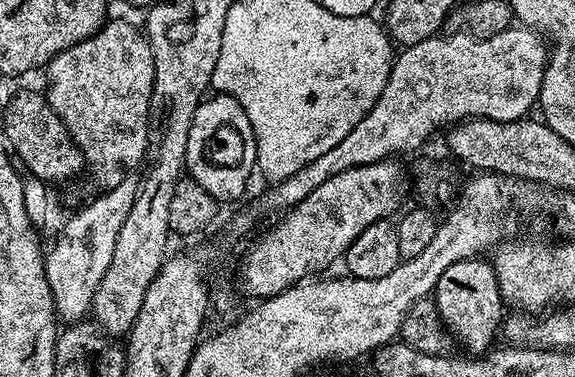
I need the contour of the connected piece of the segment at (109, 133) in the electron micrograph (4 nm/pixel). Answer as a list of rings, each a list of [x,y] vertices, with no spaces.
[[[109,19],[103,28],[99,28],[90,38],[86,38],[82,42],[78,42],[74,46],[70,46],[66,50],[62,50],[54,59],[46,66],[48,72],[48,89],[46,95],[48,104],[58,114],[58,118],[62,118],[62,122],[68,135],[71,136],[73,142],[80,148],[80,153],[84,155],[84,162],[87,171],[92,171],[92,176],[101,184],[101,189],[107,190],[118,186],[122,182],[124,176],[129,175],[136,167],[140,159],[145,159],[146,151],[150,146],[150,136],[148,140],[148,111],[152,108],[152,100],[154,101],[154,89],[156,86],[156,71],[154,70],[154,54],[152,48],[148,44],[148,37],[143,31],[140,32],[132,24],[127,24],[124,20]]]

